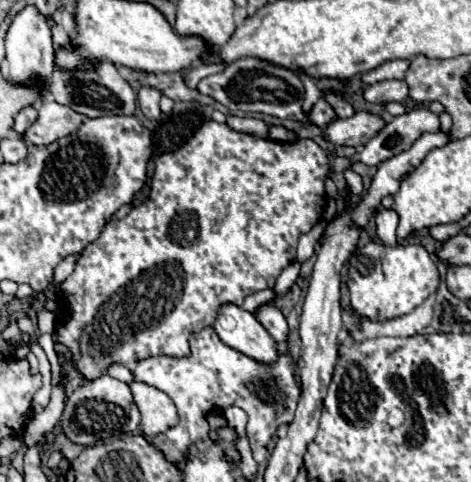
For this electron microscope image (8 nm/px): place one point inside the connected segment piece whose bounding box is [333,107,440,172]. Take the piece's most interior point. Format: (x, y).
(400, 133)

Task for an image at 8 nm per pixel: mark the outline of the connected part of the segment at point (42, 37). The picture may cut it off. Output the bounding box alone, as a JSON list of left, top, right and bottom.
[6,5,54,83]

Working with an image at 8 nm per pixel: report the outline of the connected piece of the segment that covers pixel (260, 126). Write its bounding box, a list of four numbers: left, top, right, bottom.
[244,117,268,137]

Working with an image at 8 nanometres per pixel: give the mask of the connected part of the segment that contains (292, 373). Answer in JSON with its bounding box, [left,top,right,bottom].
[132,327,300,463]

